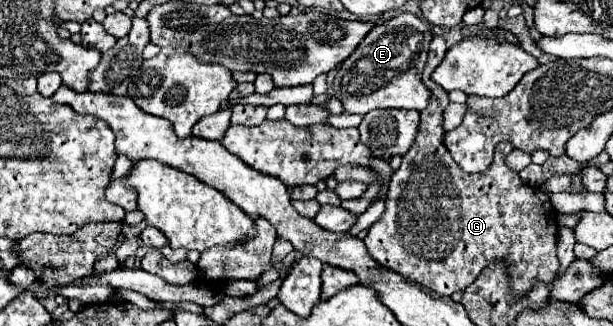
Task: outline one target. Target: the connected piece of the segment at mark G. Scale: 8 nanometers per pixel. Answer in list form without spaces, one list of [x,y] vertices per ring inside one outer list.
[[[436,34],[430,44],[428,62],[422,72],[422,78],[432,92],[430,106],[420,112],[420,126],[418,126],[416,140],[412,142],[410,150],[402,156],[402,166],[392,174],[390,188],[386,194],[386,212],[382,214],[378,222],[374,222],[368,228],[368,236],[364,238],[364,244],[370,256],[378,258],[382,266],[434,290],[440,296],[450,296],[456,290],[464,290],[478,278],[482,268],[494,260],[508,262],[514,294],[526,294],[534,278],[540,278],[548,284],[558,274],[558,268],[560,268],[558,258],[556,258],[558,218],[550,204],[548,194],[544,194],[540,188],[534,190],[534,186],[524,184],[518,172],[506,166],[504,158],[512,150],[508,142],[506,144],[502,142],[496,146],[494,160],[490,168],[484,172],[468,174],[468,172],[462,172],[460,166],[454,162],[448,148],[444,146],[446,132],[442,130],[442,114],[450,100],[448,100],[448,94],[430,78],[438,62],[444,58],[446,50],[448,50],[446,38]]]

